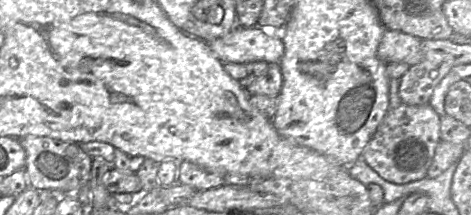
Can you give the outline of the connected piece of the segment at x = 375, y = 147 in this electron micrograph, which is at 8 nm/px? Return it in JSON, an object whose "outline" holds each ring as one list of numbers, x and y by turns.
{"outline":[[401,103,388,110,360,158,383,179,394,184,405,184,426,176,440,140,440,116,428,103]]}

